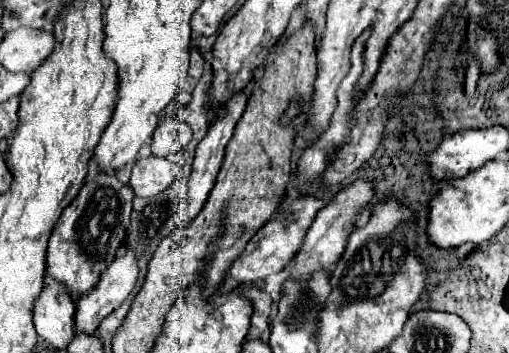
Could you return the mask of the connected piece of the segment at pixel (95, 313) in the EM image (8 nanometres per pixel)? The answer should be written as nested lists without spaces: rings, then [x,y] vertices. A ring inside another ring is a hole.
[[[124,251],[120,257],[114,259],[114,263],[100,275],[96,287],[84,295],[80,295],[80,299],[76,301],[76,315],[74,315],[74,323],[76,323],[76,331],[78,333],[86,333],[86,335],[94,335],[98,325],[102,323],[104,317],[108,317],[134,289],[138,277],[138,265],[136,265],[136,255],[132,251]]]

